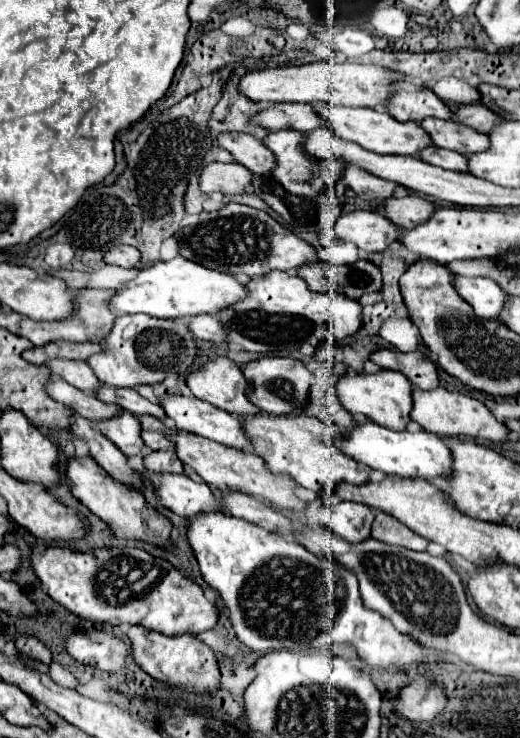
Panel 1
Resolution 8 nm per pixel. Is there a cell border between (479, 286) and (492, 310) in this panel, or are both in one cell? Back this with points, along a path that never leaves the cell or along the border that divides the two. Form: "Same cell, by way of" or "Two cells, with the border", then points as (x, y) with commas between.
Same cell, by way of (490, 309)

